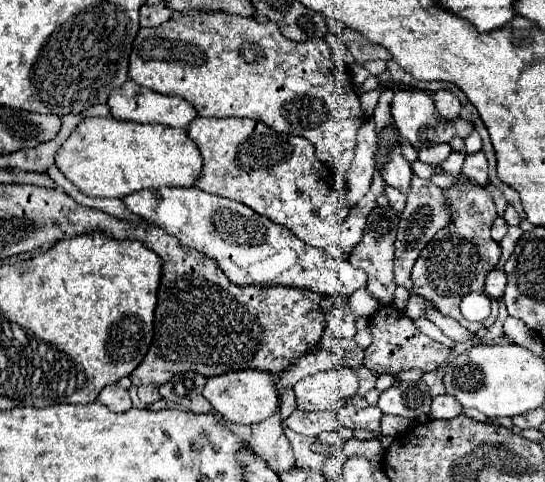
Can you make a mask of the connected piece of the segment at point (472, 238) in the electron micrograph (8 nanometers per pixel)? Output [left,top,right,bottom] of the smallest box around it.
[411,183,501,333]

